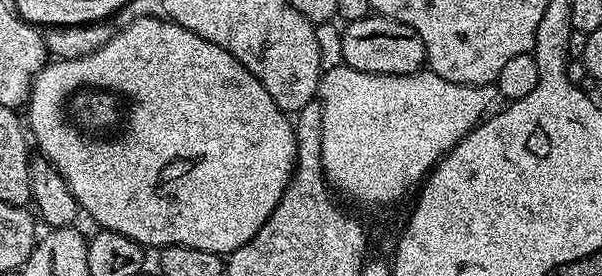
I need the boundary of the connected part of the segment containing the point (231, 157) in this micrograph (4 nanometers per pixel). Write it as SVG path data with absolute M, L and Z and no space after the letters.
M139 17L136 21L129 22L120 33L119 30L112 32L101 48L81 59L55 59L44 65L35 76L31 96L25 102L25 125L33 138L34 148L36 145L39 148L36 150L62 175L69 191L73 191L80 210L86 216L88 213L99 229L129 235L129 239L144 247L184 245L229 255L237 247L249 243L249 239L253 239L253 235L261 231L265 219L273 215L277 203L291 182L291 176L295 174L295 159L301 145L296 138L292 118L280 111L277 103L273 103L269 91L265 91L261 82L236 57L217 47L217 43L209 43L209 39L201 39L201 35L193 35L193 31L170 19L159 17Z

